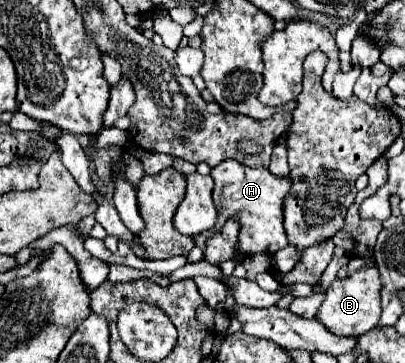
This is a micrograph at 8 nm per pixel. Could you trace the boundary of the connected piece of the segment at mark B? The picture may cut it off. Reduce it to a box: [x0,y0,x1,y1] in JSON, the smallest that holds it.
[317,267,381,337]

